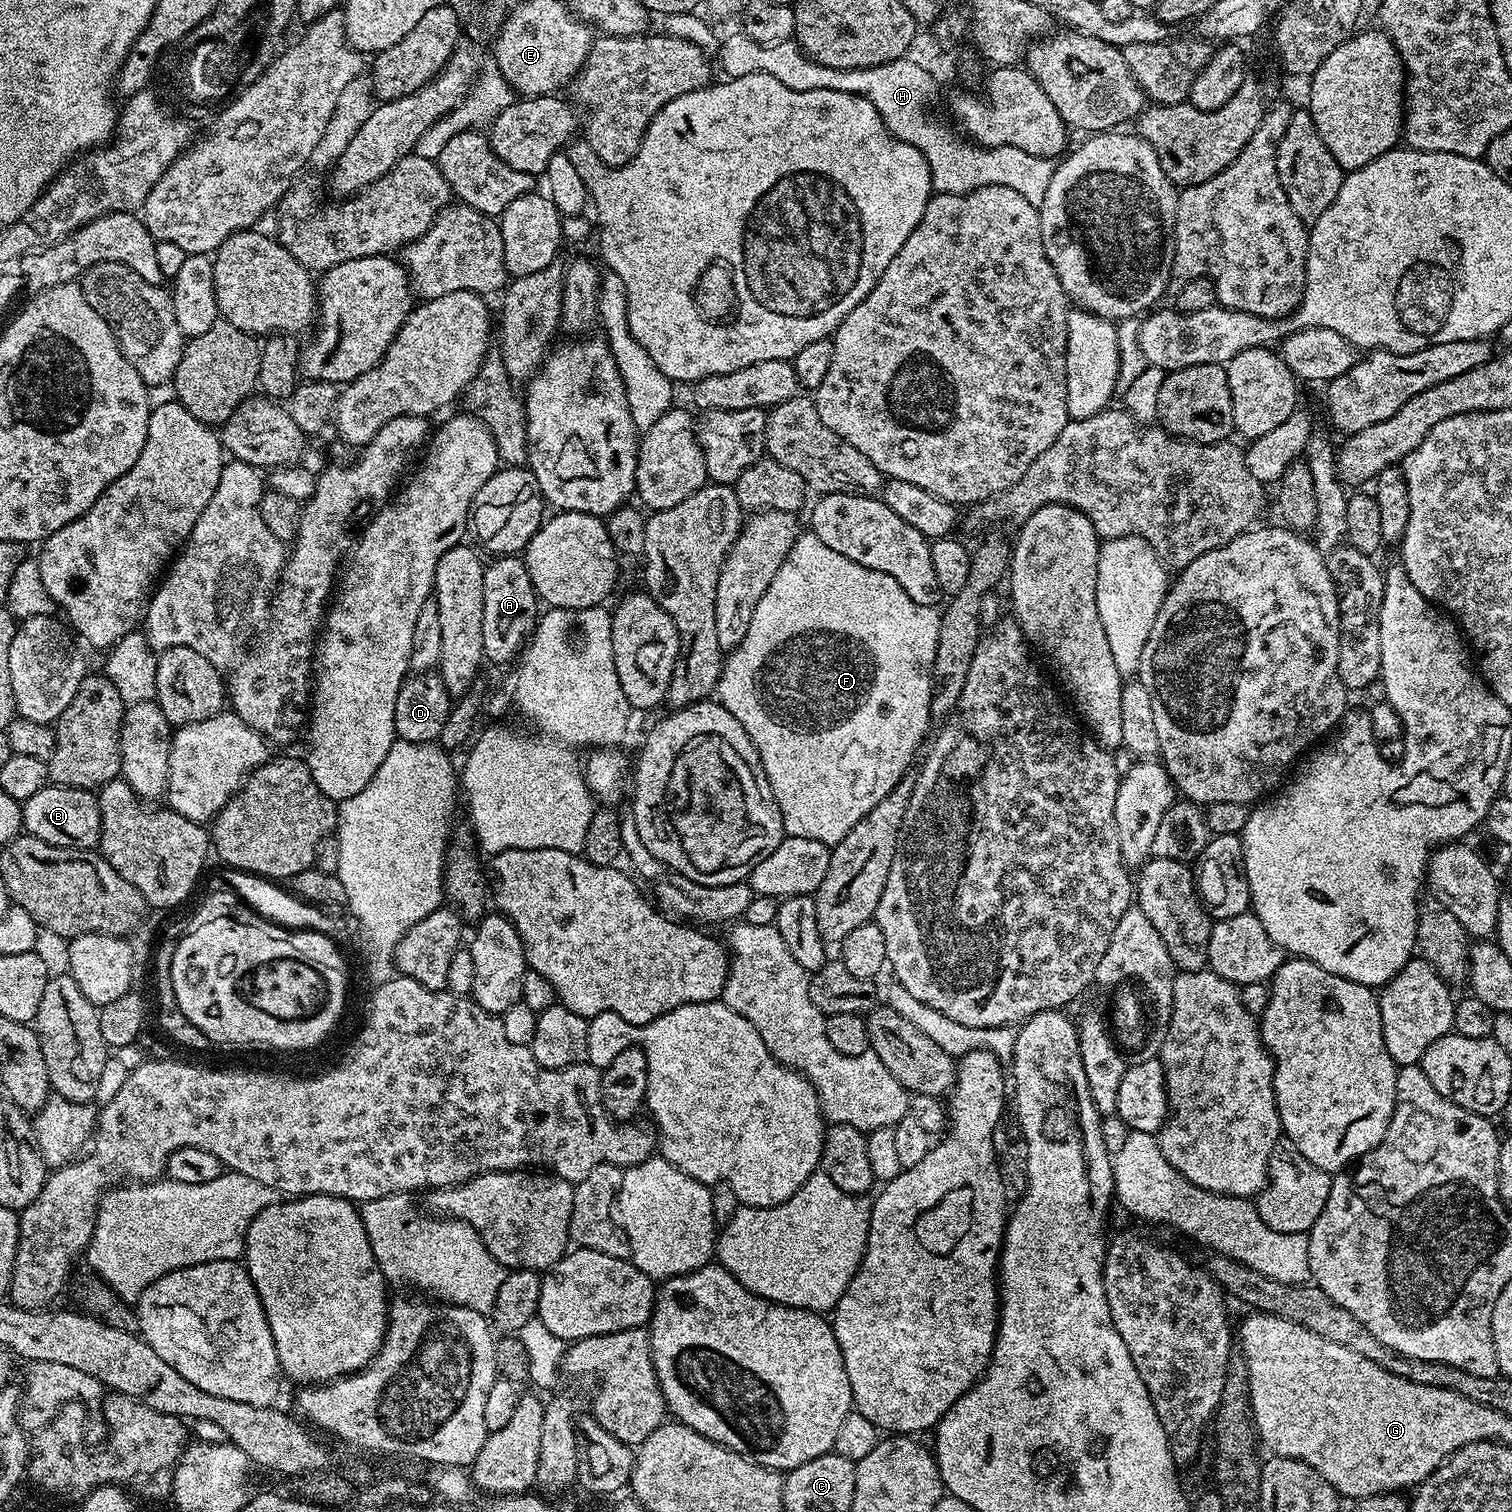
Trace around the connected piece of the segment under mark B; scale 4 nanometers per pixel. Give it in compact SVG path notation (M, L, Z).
M49 783L47 788L38 790L34 798L23 801L22 807L24 809L23 831L42 842L50 842L50 846L92 850L100 843L100 802L95 791L87 788L61 788L59 784Z

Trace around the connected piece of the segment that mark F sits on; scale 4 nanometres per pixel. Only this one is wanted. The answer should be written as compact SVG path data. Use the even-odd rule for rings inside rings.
M811 530L797 537L780 569L774 574L769 588L758 602L745 638L737 648L727 653L715 691L720 705L730 710L730 714L734 714L738 722L742 722L746 734L750 734L768 775L770 790L778 802L780 813L784 815L784 830L787 835L810 838L829 846L837 844L876 803L894 790L895 784L913 767L912 759L930 728L932 667L935 648L938 646L940 617L941 613L936 608L917 606L910 594L906 594L906 590L902 590L902 586L898 586L898 582L890 578L890 574L882 574L878 570L858 566L858 562L850 562L850 558L842 558L838 550L830 550L830 546L826 546L826 542L819 540Z

